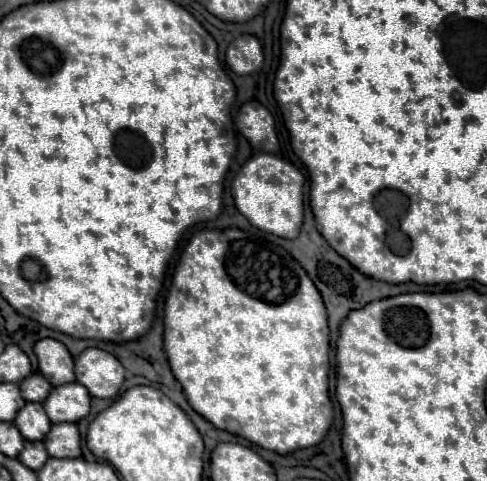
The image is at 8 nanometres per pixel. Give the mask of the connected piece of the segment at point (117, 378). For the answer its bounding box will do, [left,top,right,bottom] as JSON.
[76,349,124,399]

